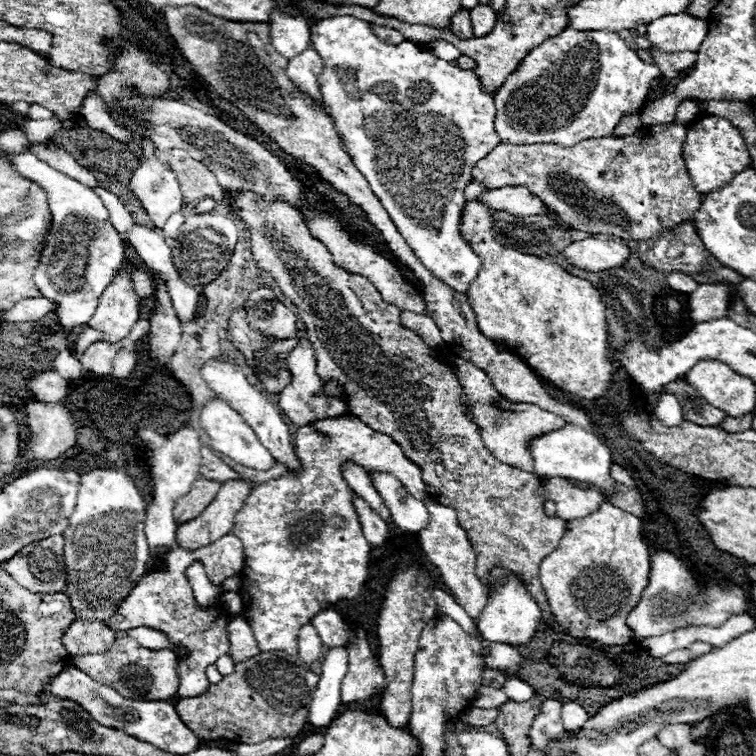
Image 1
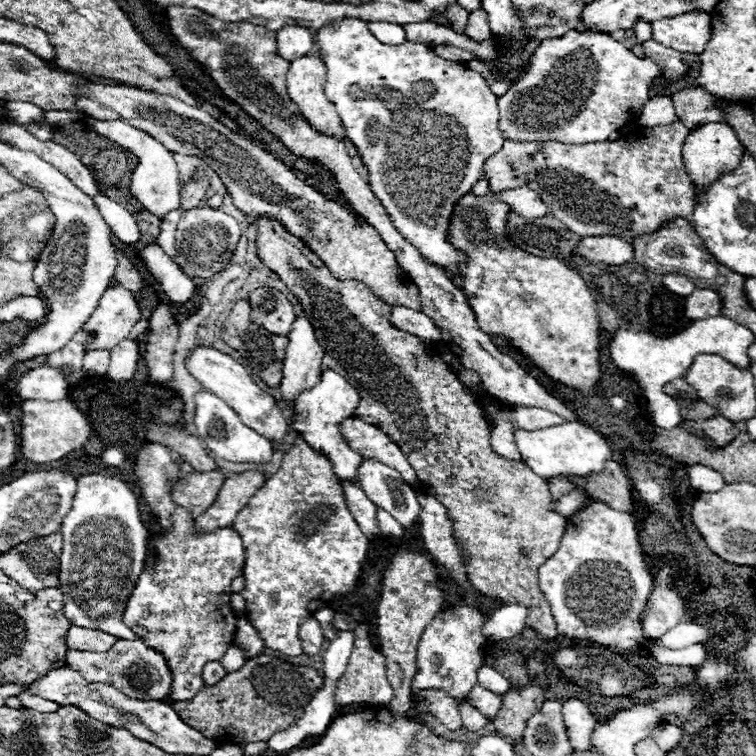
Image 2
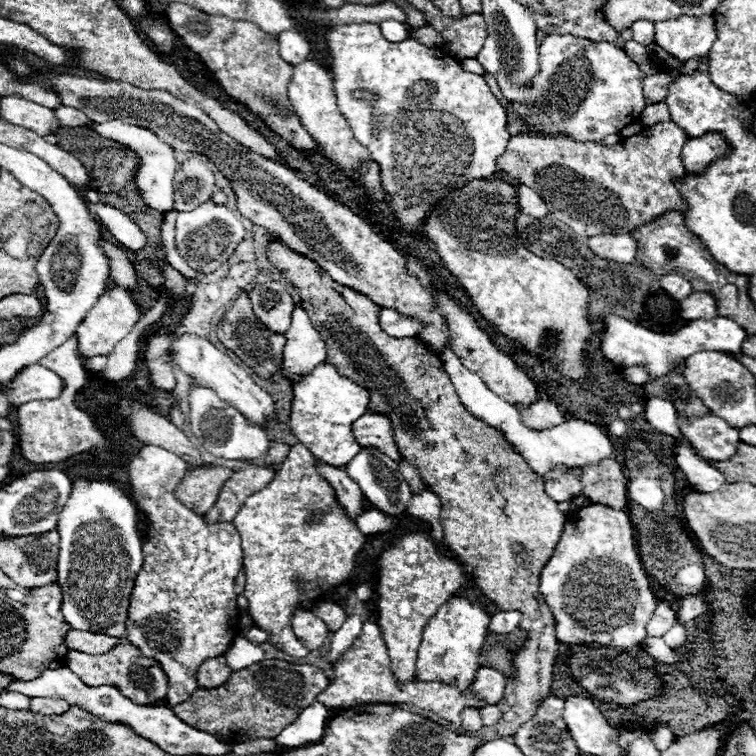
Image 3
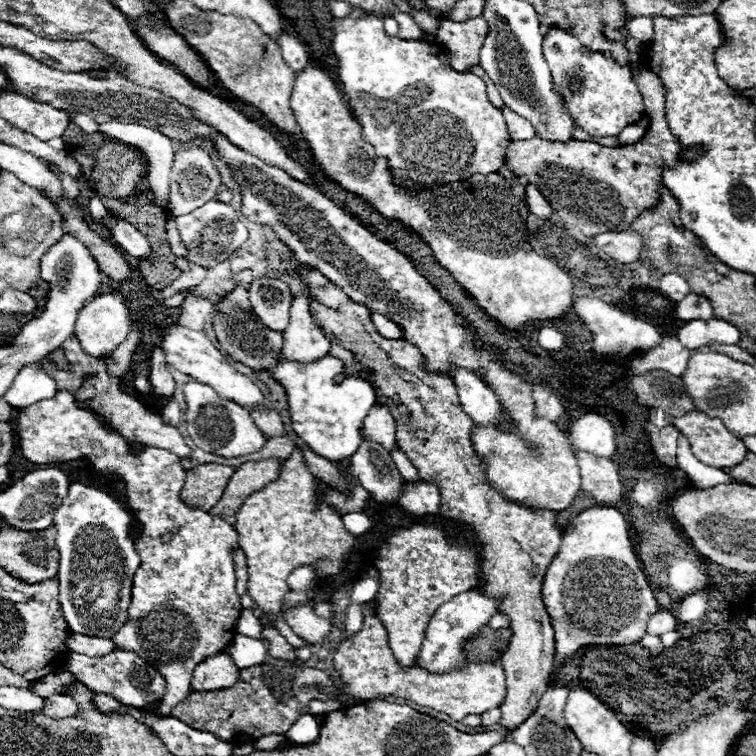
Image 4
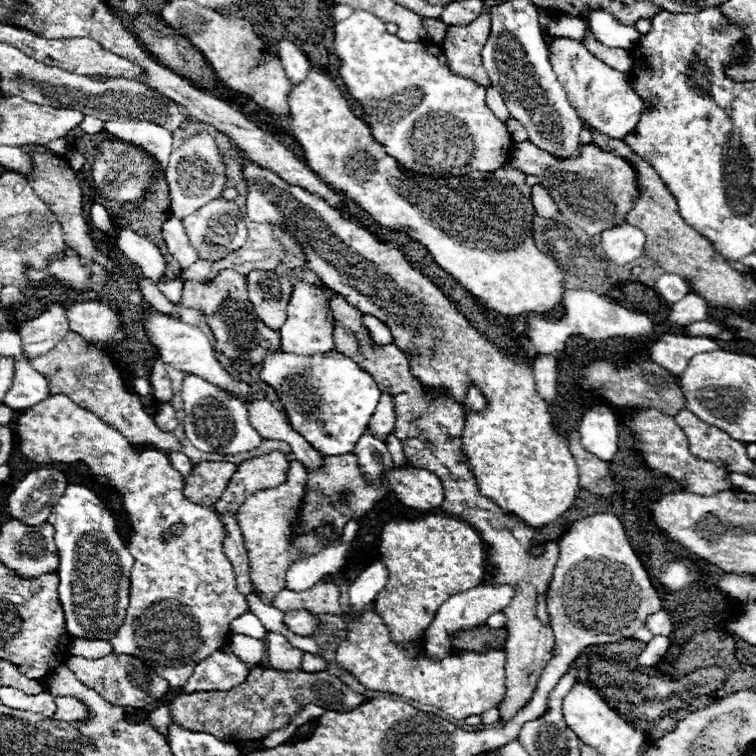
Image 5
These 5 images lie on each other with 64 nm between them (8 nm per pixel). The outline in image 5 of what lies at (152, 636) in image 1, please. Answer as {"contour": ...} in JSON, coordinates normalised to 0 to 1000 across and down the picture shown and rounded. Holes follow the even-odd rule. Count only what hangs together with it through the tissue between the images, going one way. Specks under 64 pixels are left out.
{"contour":[[[93,640],[69,672],[63,690],[74,701],[71,714],[79,730],[77,786],[87,812],[90,839],[119,847],[146,847],[167,817],[172,757],[177,749],[177,735],[159,709],[156,685],[124,648]]]}

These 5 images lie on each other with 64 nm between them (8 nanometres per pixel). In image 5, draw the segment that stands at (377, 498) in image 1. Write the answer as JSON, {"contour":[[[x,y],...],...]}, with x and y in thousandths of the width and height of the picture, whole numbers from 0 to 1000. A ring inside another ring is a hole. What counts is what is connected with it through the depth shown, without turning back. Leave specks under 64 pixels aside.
{"contour":[[[368,463],[347,481],[344,503],[370,521],[384,563],[405,579],[415,595],[434,603],[468,598],[503,526],[495,500],[442,463],[418,471],[392,471]]]}

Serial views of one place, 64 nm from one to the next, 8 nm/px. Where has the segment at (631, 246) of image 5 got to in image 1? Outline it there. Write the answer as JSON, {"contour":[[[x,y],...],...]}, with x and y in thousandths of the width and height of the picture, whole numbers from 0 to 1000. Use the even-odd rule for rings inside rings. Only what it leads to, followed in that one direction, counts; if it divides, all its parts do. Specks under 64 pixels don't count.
{"contour":[[[778,312],[757,320],[746,333],[746,344],[778,360],[796,360],[802,354],[823,352],[833,331],[825,320],[807,312]]]}

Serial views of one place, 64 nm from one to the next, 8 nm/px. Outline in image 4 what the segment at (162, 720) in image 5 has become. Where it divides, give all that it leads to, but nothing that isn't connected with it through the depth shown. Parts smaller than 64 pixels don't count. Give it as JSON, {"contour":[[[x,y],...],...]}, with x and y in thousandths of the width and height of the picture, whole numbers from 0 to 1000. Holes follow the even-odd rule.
{"contour":[[[90,516],[77,519],[66,529],[45,532],[24,545],[24,577],[26,593],[34,608],[45,614],[69,614],[69,611],[87,611],[114,603],[130,624],[153,627],[167,638],[167,661],[169,672],[177,677],[180,688],[188,693],[188,704],[180,712],[183,735],[188,741],[183,757],[177,759],[177,778],[175,778],[175,796],[169,804],[169,820],[161,833],[148,844],[153,857],[175,860],[196,873],[222,902],[220,918],[212,926],[212,944],[225,944],[233,931],[238,931],[251,915],[251,899],[257,884],[272,870],[288,862],[296,862],[307,844],[312,841],[312,820],[320,810],[317,788],[312,786],[312,759],[310,759],[310,741],[307,728],[315,722],[315,704],[299,688],[283,685],[270,675],[259,675],[246,669],[238,661],[238,646],[246,632],[246,622],[238,614],[238,606],[217,593],[193,590],[188,601],[177,603],[169,598],[167,582],[140,569],[122,545],[108,542],[101,537],[98,524]]]}

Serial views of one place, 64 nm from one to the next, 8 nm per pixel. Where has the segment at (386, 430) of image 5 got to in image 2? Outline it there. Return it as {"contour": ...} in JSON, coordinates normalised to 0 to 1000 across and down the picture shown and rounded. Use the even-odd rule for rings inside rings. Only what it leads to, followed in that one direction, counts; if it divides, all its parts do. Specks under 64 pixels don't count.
{"contour":[[[463,553],[455,556],[447,563],[447,569],[458,582],[458,587],[468,593],[479,606],[495,606],[505,614],[516,614],[519,619],[526,619],[526,624],[532,624],[532,632],[537,632],[537,640],[542,640],[542,646],[548,646],[550,653],[558,651],[558,646],[553,646],[556,635],[550,630],[550,622],[540,614],[529,590],[521,587],[516,577],[508,574],[503,566],[476,553]]]}

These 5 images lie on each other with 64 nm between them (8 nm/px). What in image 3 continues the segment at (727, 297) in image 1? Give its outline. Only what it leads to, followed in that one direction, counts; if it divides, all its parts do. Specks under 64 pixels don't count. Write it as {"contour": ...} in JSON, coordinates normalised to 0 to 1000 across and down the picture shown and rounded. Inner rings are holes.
{"contour":[[[915,386],[907,397],[899,399],[899,415],[907,423],[921,421],[944,421],[947,413],[947,397],[937,386]]]}

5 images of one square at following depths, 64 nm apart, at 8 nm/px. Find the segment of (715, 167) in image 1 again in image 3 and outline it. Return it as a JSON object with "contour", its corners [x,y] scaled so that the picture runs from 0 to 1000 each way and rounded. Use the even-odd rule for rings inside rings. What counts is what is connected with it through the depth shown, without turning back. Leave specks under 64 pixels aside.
{"contour":[[[952,175],[910,183],[902,196],[902,214],[907,228],[929,228],[929,222],[950,212],[950,206],[966,206],[966,190]]]}

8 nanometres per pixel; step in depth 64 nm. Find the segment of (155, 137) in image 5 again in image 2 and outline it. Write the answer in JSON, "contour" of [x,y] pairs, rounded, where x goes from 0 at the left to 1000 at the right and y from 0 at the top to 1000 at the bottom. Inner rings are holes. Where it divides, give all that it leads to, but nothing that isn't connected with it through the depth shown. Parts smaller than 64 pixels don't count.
{"contour":[[[116,156],[114,159],[119,169],[124,169],[124,175],[135,177],[135,180],[146,180],[146,185],[151,185],[153,190],[161,190],[164,196],[169,196],[172,201],[177,201],[183,206],[183,220],[175,228],[175,241],[172,241],[172,254],[177,257],[180,265],[185,265],[185,270],[204,286],[209,286],[212,291],[228,280],[238,275],[238,238],[235,238],[235,225],[228,209],[228,201],[222,201],[209,185],[204,185],[201,180],[196,180],[193,175],[161,161],[161,159],[127,159],[127,156]]]}

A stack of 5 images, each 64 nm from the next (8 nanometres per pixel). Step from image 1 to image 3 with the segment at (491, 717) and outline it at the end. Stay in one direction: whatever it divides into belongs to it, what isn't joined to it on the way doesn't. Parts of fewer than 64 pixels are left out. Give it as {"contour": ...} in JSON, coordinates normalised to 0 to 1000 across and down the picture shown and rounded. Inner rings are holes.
{"contour":[[[616,937],[614,952],[611,952],[611,963],[630,968],[630,966],[635,966],[638,960],[640,960],[640,958],[638,958],[638,950],[635,950],[632,939],[630,939],[630,937]]]}

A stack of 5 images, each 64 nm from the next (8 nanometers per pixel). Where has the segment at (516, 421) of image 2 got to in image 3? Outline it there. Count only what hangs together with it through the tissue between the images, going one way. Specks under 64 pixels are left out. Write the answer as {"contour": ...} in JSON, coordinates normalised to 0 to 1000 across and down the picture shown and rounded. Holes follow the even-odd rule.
{"contour":[[[706,534],[698,540],[698,545],[693,550],[688,550],[690,561],[696,561],[698,566],[728,566],[728,563],[738,563],[746,558],[746,540],[733,537],[733,534]]]}

